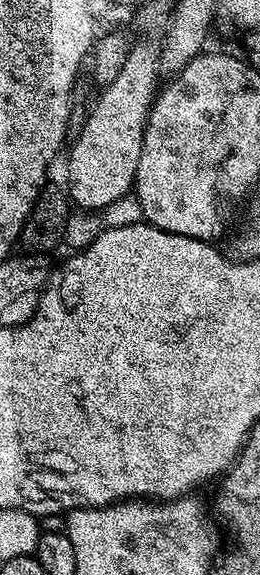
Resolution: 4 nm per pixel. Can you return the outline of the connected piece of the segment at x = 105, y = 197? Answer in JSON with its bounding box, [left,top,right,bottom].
[64,39,160,210]

